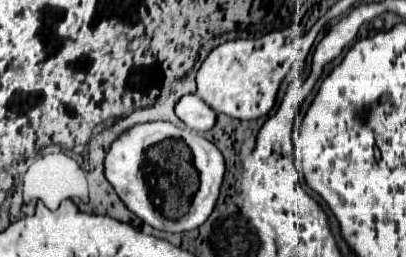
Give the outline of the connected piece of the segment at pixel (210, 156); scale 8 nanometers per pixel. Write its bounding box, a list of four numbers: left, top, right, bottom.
[105,122,225,232]

